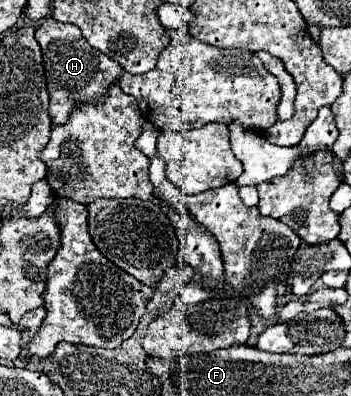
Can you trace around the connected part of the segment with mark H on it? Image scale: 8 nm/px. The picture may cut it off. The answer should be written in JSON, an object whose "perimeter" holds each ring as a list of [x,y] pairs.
{"perimeter":[[[47,17],[35,31],[35,39],[43,51],[43,65],[45,65],[45,79],[47,89],[51,95],[49,115],[55,125],[67,121],[71,109],[77,103],[95,103],[103,97],[103,89],[107,89],[113,79],[119,79],[123,69],[119,63],[103,55],[101,51],[93,49],[81,35],[75,25],[59,23],[53,17]]]}

